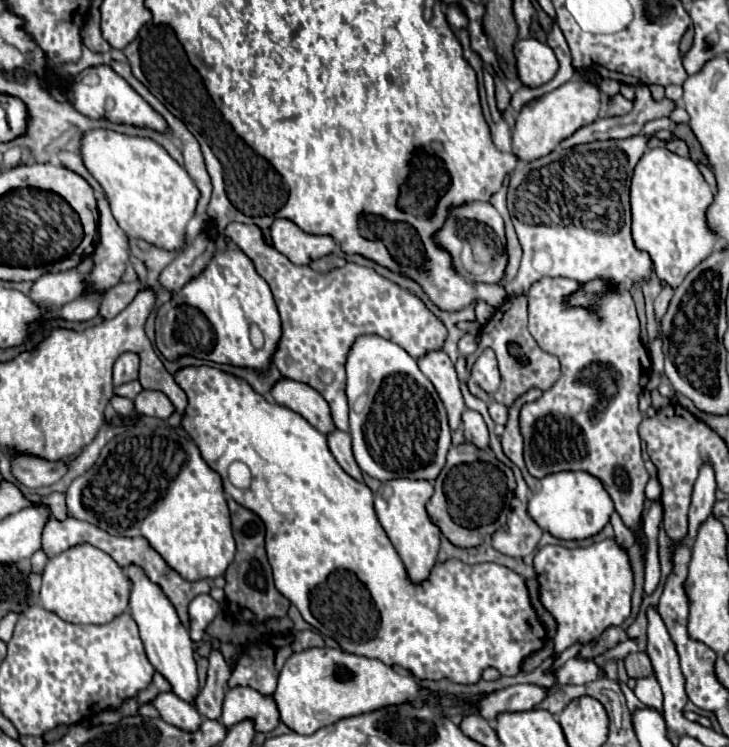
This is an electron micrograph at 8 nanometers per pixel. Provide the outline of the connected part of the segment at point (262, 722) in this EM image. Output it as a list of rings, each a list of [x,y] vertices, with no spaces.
[[[225,687],[221,723],[231,727],[243,719],[253,719],[257,731],[273,731],[279,723],[273,697],[263,697],[251,687]]]

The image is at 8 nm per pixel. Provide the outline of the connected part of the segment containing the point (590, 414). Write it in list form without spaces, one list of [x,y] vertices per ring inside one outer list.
[[[543,277],[531,285],[527,291],[529,299],[529,333],[535,337],[537,345],[557,355],[561,361],[559,381],[543,393],[535,403],[527,403],[521,409],[521,433],[525,437],[525,463],[533,477],[543,479],[559,471],[585,471],[597,477],[607,489],[615,503],[615,511],[621,515],[623,523],[639,539],[641,549],[647,551],[647,539],[641,523],[641,513],[645,507],[645,485],[649,481],[647,469],[641,459],[641,439],[637,427],[643,419],[637,403],[643,387],[649,381],[651,359],[647,349],[639,339],[639,319],[635,313],[635,303],[627,289],[613,289],[593,297],[587,307],[567,307],[567,299],[579,291],[577,281],[565,277]]]

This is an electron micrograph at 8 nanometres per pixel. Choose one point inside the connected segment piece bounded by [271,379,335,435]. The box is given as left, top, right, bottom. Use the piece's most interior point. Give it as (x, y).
(298, 397)

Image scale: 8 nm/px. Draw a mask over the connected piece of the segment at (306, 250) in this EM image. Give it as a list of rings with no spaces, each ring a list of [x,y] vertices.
[[[275,219],[271,225],[273,245],[295,265],[309,265],[313,259],[329,255],[335,249],[331,235],[311,235],[289,219]]]

